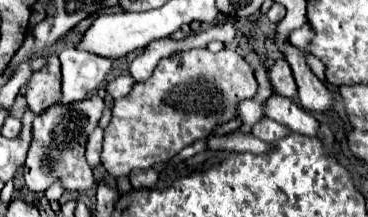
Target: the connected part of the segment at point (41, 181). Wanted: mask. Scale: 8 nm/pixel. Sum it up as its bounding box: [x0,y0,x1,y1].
[24,94,104,192]

